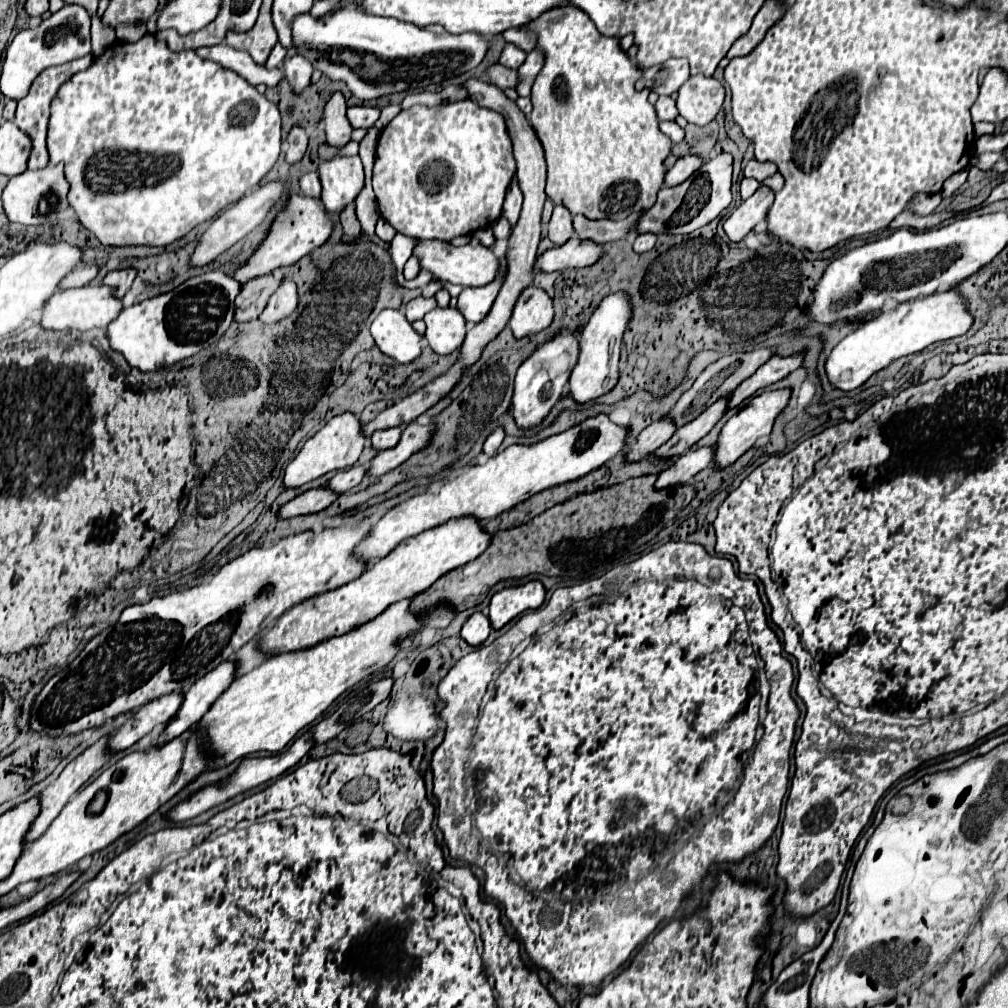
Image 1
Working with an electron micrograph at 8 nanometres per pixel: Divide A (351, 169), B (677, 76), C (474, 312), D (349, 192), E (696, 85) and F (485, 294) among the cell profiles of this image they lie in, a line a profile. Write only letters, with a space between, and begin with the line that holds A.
A D
B
C F
E

